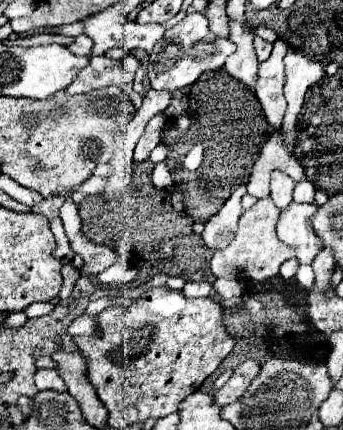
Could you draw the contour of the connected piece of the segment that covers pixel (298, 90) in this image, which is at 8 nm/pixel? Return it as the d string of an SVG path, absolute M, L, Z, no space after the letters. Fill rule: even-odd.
M289 49L285 55L285 99L287 99L287 113L283 119L285 130L285 145L292 152L297 136L297 115L303 107L305 91L313 85L313 81L319 81L323 77L323 67L317 61L309 61L301 51Z

